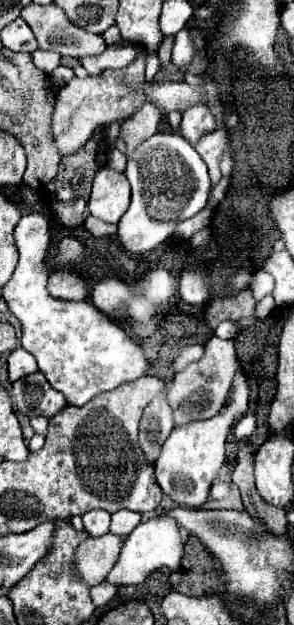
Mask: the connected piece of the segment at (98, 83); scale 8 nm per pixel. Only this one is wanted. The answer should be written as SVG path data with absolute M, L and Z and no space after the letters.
M136 44L138 56L122 70L104 70L98 76L86 76L70 80L64 90L58 92L54 114L52 114L52 132L56 140L56 148L60 156L70 156L78 152L86 140L92 136L96 126L108 126L112 122L126 120L134 114L142 104L146 104L146 96L142 96L142 88L138 88L138 82L142 84L144 70L146 70L146 46Z

